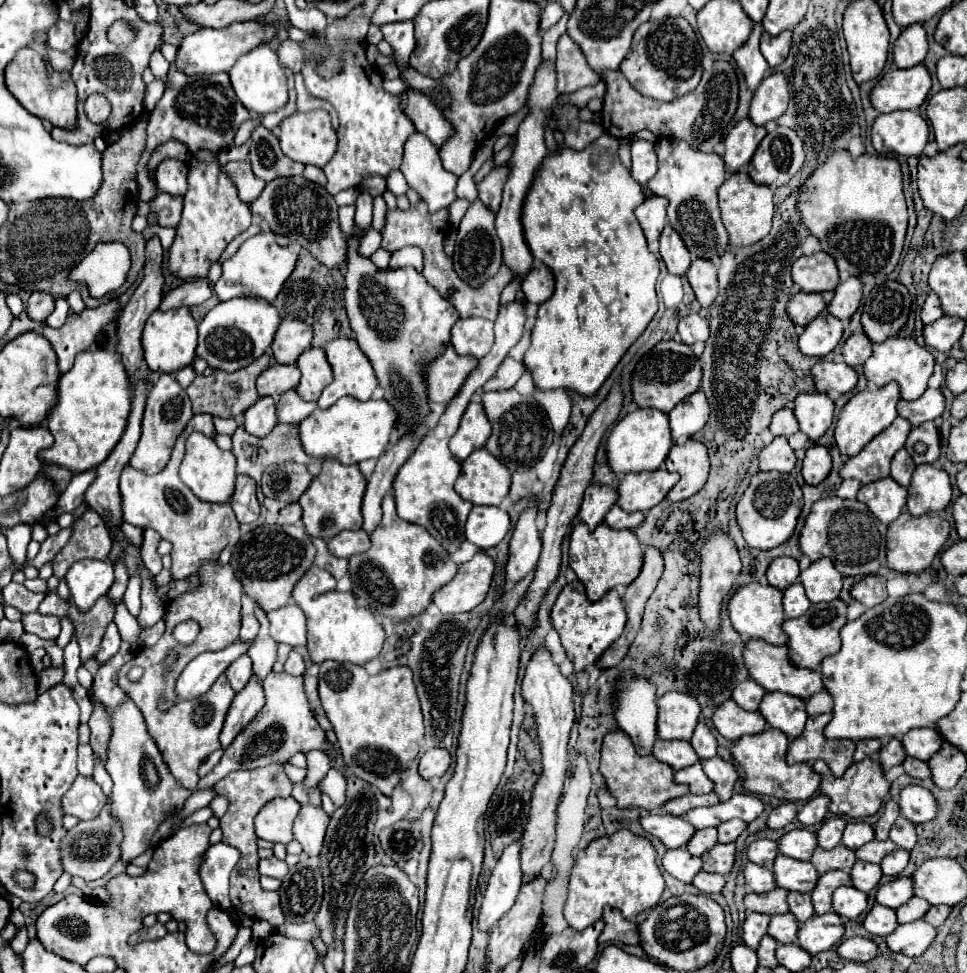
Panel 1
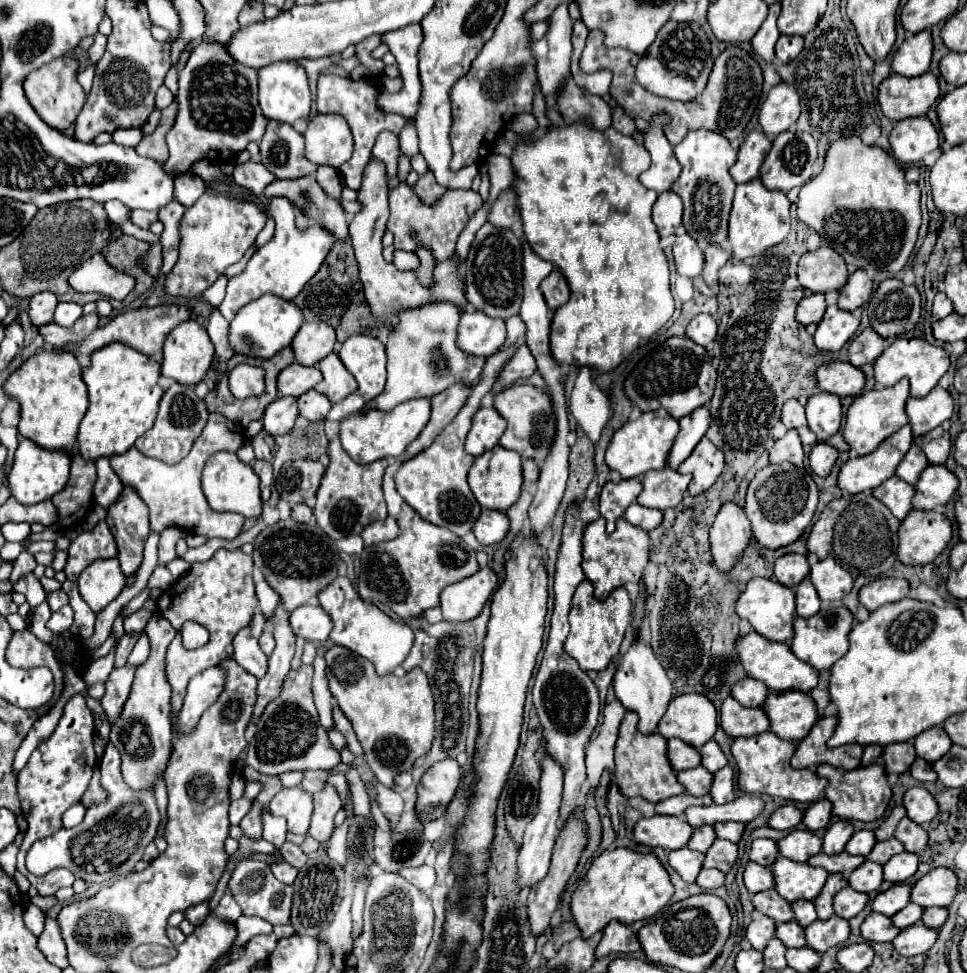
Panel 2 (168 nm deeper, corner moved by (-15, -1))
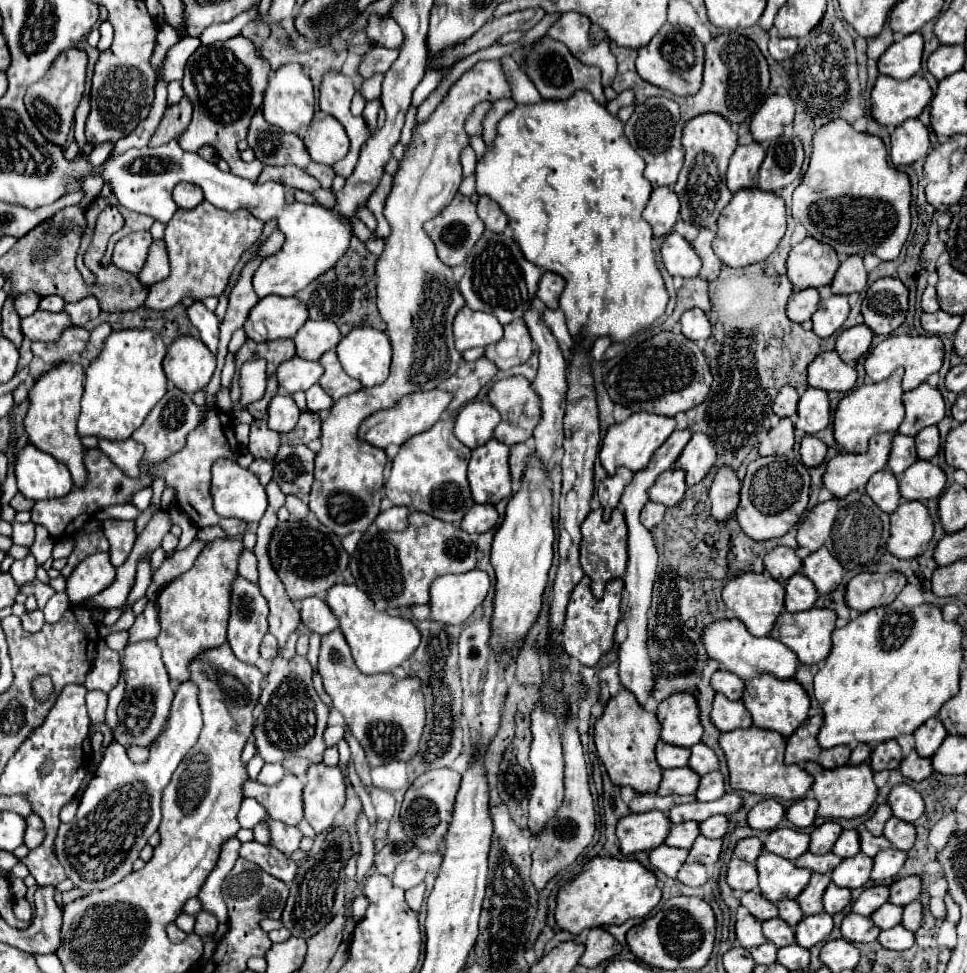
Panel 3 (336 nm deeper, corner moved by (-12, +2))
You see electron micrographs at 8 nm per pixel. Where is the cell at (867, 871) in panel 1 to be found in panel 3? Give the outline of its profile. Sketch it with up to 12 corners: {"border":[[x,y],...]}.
{"border":[[864,853],[832,871],[838,887],[858,889],[870,881],[872,859]]}

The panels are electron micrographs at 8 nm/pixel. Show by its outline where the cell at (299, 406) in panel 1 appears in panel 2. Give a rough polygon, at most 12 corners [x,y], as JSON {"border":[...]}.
{"border":[[317,390],[299,396],[299,414],[323,420],[329,398]]}

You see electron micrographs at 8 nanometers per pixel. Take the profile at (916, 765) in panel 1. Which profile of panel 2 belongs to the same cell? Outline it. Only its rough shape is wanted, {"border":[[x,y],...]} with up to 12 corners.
{"border":[[917,758],[911,776],[917,782],[935,782],[935,770],[923,758]]}

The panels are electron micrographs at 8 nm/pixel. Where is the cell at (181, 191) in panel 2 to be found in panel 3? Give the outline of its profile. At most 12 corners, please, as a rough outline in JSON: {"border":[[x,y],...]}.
{"border":[[192,183],[174,189],[180,209],[192,209],[204,201],[202,189]]}

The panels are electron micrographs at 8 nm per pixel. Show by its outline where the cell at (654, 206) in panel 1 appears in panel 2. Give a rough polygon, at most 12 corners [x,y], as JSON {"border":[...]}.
{"border":[[675,192],[659,194],[653,222],[661,238],[681,226],[683,204]]}

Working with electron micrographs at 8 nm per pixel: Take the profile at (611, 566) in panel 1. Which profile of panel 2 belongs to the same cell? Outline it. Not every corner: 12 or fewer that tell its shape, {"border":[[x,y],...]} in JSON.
{"border":[[597,518],[583,532],[583,572],[605,600],[639,582],[649,562],[645,530]]}

